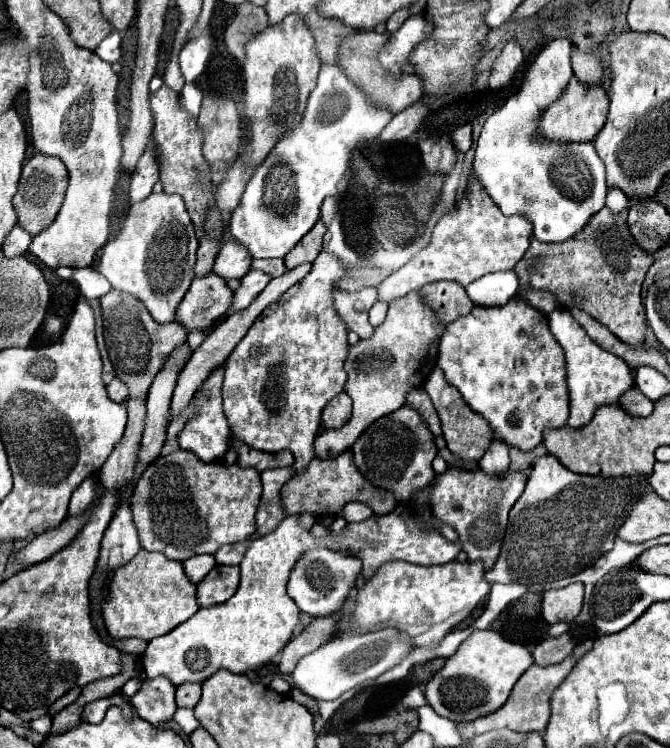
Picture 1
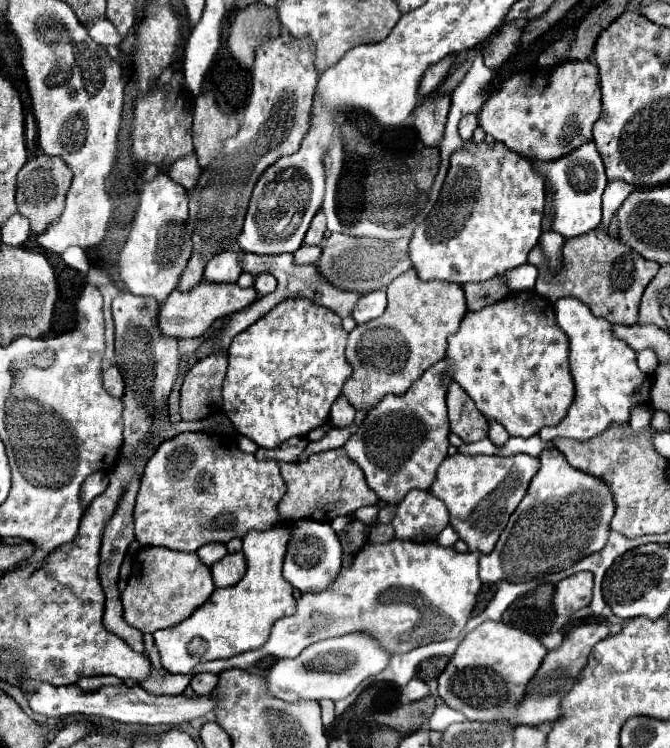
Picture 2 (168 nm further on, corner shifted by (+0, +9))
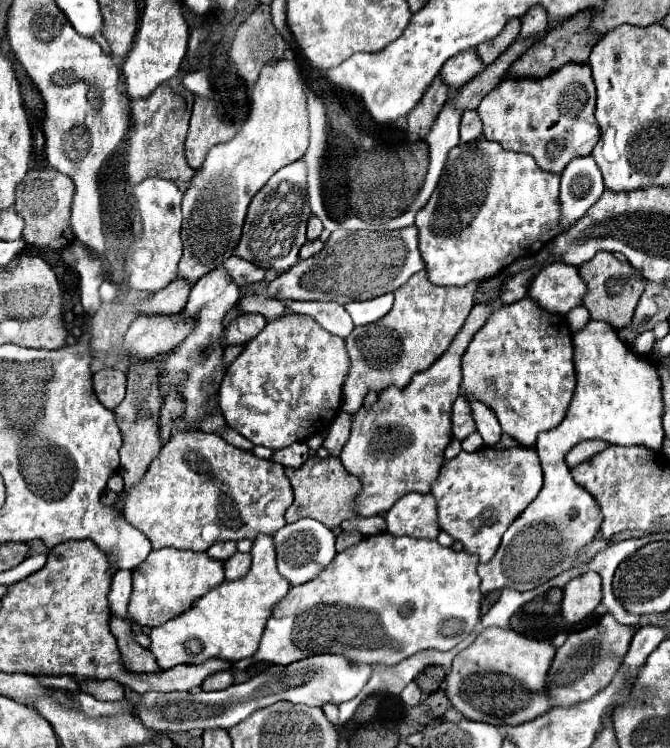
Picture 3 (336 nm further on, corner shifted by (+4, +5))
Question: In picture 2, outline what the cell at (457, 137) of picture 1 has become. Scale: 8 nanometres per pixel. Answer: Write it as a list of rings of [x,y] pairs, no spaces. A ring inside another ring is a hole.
[[[465,115],[461,119],[461,123],[459,123],[459,135],[461,135],[461,139],[469,141],[473,131],[475,131],[475,127],[477,127],[477,117],[475,115]]]

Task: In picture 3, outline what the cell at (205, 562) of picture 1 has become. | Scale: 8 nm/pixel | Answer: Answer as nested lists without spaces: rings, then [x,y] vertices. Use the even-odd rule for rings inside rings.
[[[223,541],[223,543],[213,543],[213,547],[209,547],[209,557],[225,561],[229,559],[233,553],[237,551],[237,543],[235,541]]]

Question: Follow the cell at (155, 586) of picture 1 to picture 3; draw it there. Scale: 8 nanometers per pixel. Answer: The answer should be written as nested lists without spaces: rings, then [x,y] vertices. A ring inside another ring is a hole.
[[[157,549],[151,551],[145,563],[141,567],[133,569],[133,593],[129,601],[129,615],[135,619],[141,627],[157,627],[163,625],[165,621],[173,619],[175,615],[183,613],[197,601],[197,597],[203,597],[203,593],[211,591],[225,579],[225,569],[223,563],[217,559],[211,559],[207,553],[195,553],[195,551],[179,551],[179,549]]]

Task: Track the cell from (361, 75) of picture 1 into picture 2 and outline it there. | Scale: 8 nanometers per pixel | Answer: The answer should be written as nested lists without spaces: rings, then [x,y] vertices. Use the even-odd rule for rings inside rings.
[[[445,57],[445,59],[441,59],[439,63],[431,65],[431,67],[423,73],[421,85],[419,85],[419,97],[431,95],[431,93],[437,89],[437,85],[439,85],[439,83],[443,81],[443,77],[447,75],[451,63],[453,63],[453,57]]]

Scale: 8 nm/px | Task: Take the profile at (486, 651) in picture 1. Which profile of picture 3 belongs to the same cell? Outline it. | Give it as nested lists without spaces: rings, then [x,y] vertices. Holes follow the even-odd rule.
[[[489,627],[453,659],[451,673],[445,679],[449,701],[471,721],[491,725],[531,721],[551,709],[545,687],[555,651],[557,649],[547,641],[529,639],[511,629]]]

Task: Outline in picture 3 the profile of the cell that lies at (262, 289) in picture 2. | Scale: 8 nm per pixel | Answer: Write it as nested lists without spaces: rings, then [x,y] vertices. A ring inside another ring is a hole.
[[[405,227],[395,231],[333,231],[325,247],[309,257],[301,259],[297,267],[281,273],[269,283],[269,293],[275,299],[299,299],[299,301],[335,301],[347,305],[351,301],[375,299],[379,295],[399,289],[411,275],[425,269],[417,247],[417,227]]]

